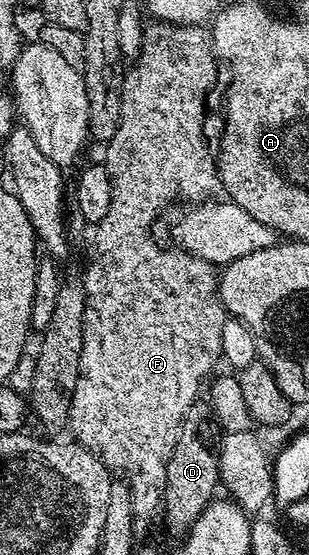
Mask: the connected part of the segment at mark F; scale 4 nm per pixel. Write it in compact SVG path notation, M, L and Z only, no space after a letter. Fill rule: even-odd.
M166 22L148 23L143 30L142 51L134 57L132 68L126 69L123 78L123 101L121 102L121 118L117 122L117 134L105 146L105 163L107 173L113 186L113 198L109 202L109 214L101 218L99 224L94 225L95 232L95 257L87 268L87 277L81 280L81 287L87 293L87 305L83 315L83 333L81 334L81 366L75 393L71 399L71 414L69 417L70 431L75 431L74 439L83 447L88 448L94 456L102 462L112 473L120 472L122 479L131 489L131 501L133 502L133 514L135 515L135 535L143 538L147 532L147 520L151 515L160 511L163 502L163 491L165 490L165 474L169 458L173 458L173 446L177 446L177 438L181 438L181 426L185 422L185 414L197 403L195 396L203 379L215 368L215 363L220 363L223 351L221 350L221 330L225 330L225 322L229 318L227 311L217 295L219 290L219 276L216 269L206 260L188 258L186 255L175 252L158 252L151 245L147 235L155 224L162 208L170 206L174 200L189 200L185 202L203 202L214 197L220 191L219 169L213 148L207 145L203 137L203 111L207 108L207 95L215 84L215 64L217 57L211 46L208 33L199 26L180 26Z

